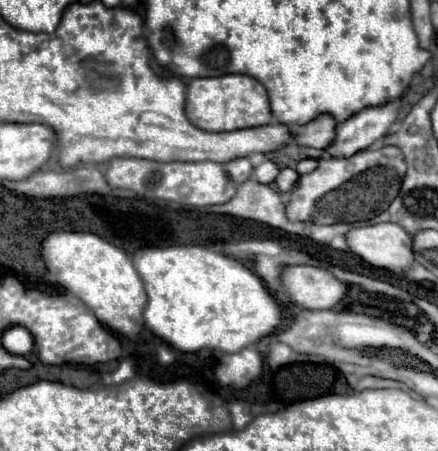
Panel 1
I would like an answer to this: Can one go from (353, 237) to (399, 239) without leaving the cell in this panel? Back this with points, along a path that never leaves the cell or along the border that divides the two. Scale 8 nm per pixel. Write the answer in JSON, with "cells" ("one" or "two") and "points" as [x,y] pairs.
{"cells":"one","points":[[395,242]]}

